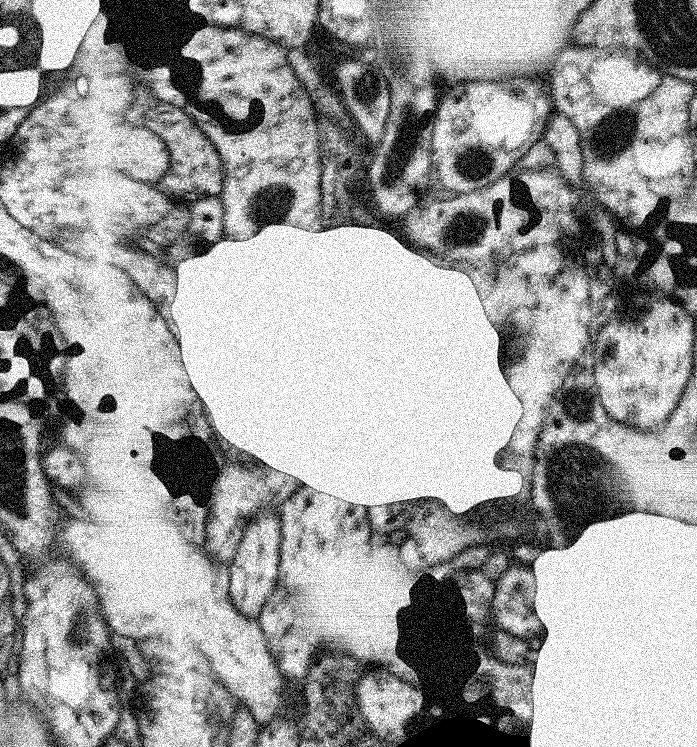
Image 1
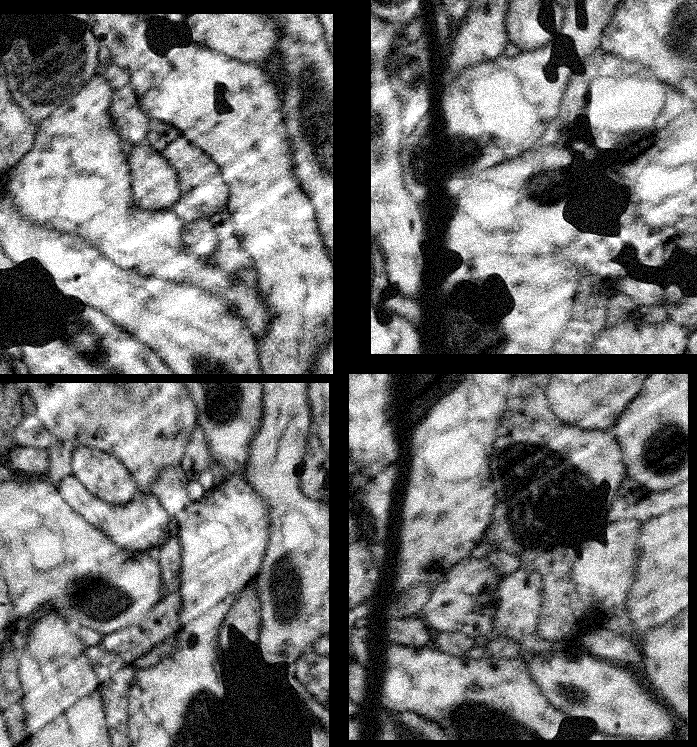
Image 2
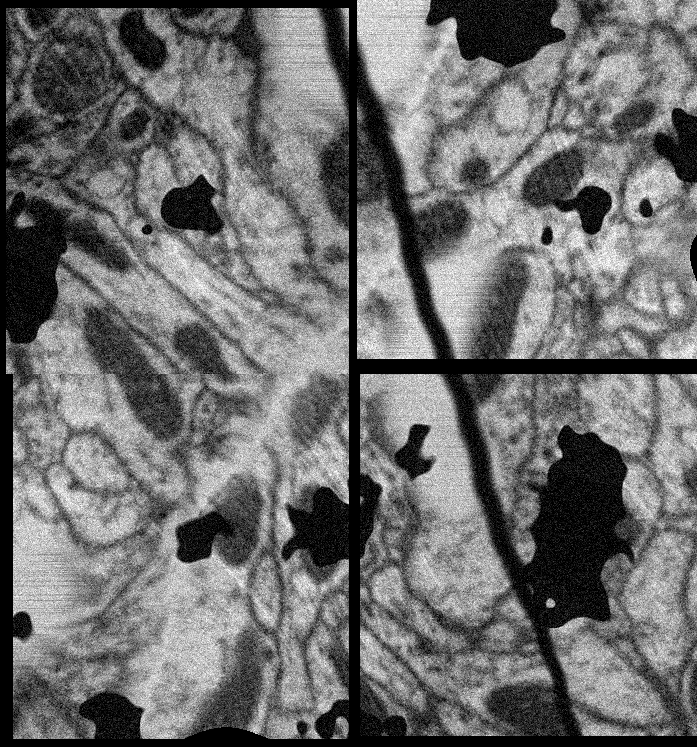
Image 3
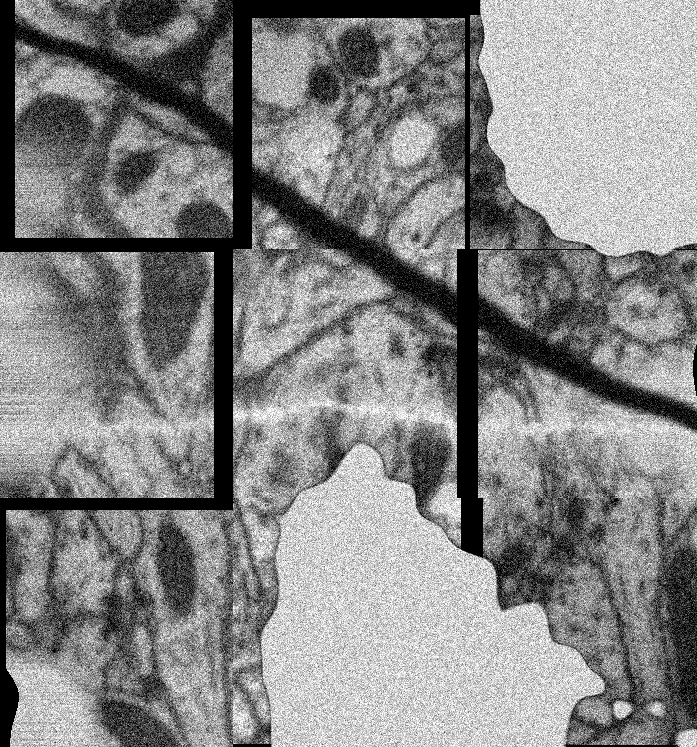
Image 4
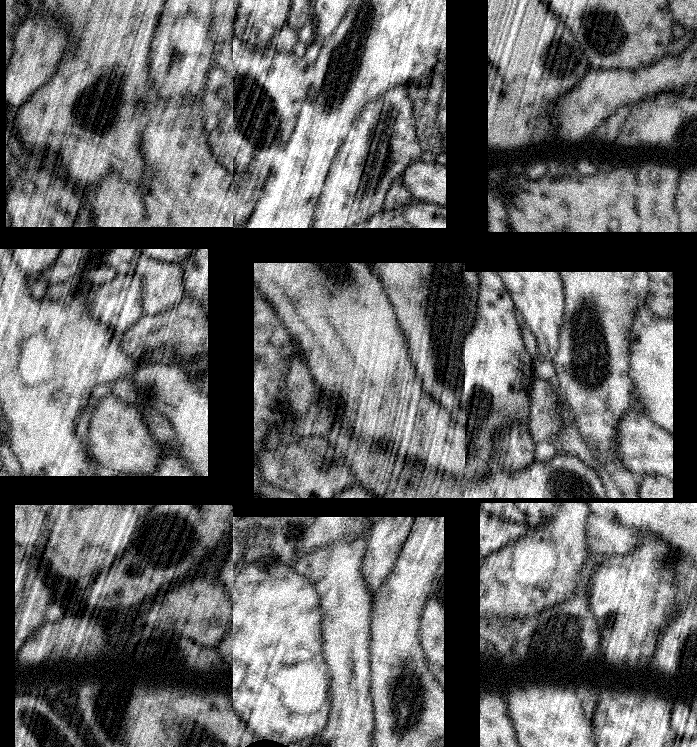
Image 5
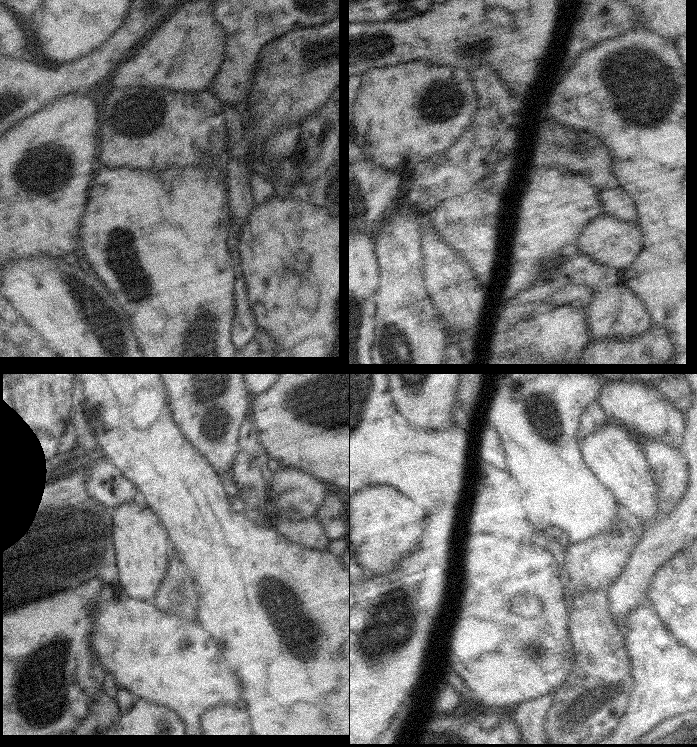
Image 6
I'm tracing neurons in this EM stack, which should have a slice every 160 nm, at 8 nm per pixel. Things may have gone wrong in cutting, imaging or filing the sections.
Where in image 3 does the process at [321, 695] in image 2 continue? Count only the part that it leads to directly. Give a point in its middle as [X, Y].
[335, 610]

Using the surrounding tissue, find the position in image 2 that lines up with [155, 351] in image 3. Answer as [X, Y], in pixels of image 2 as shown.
[156, 369]

